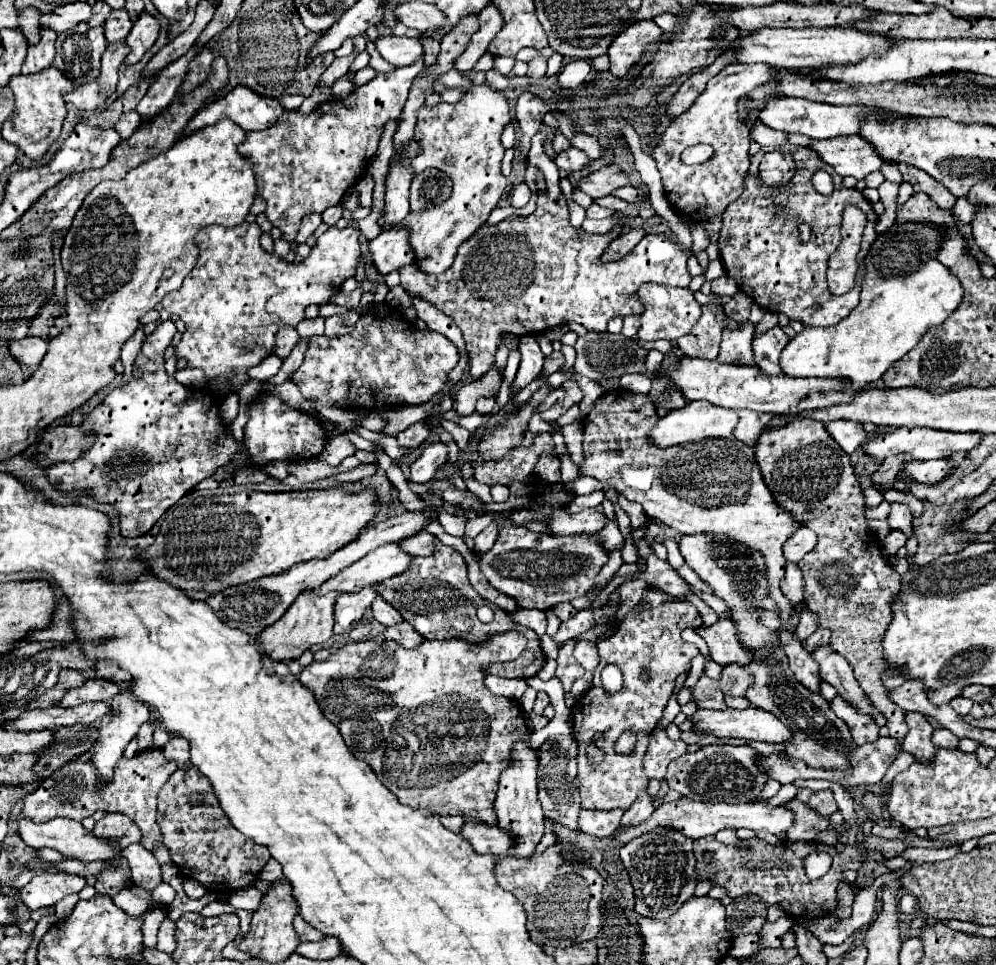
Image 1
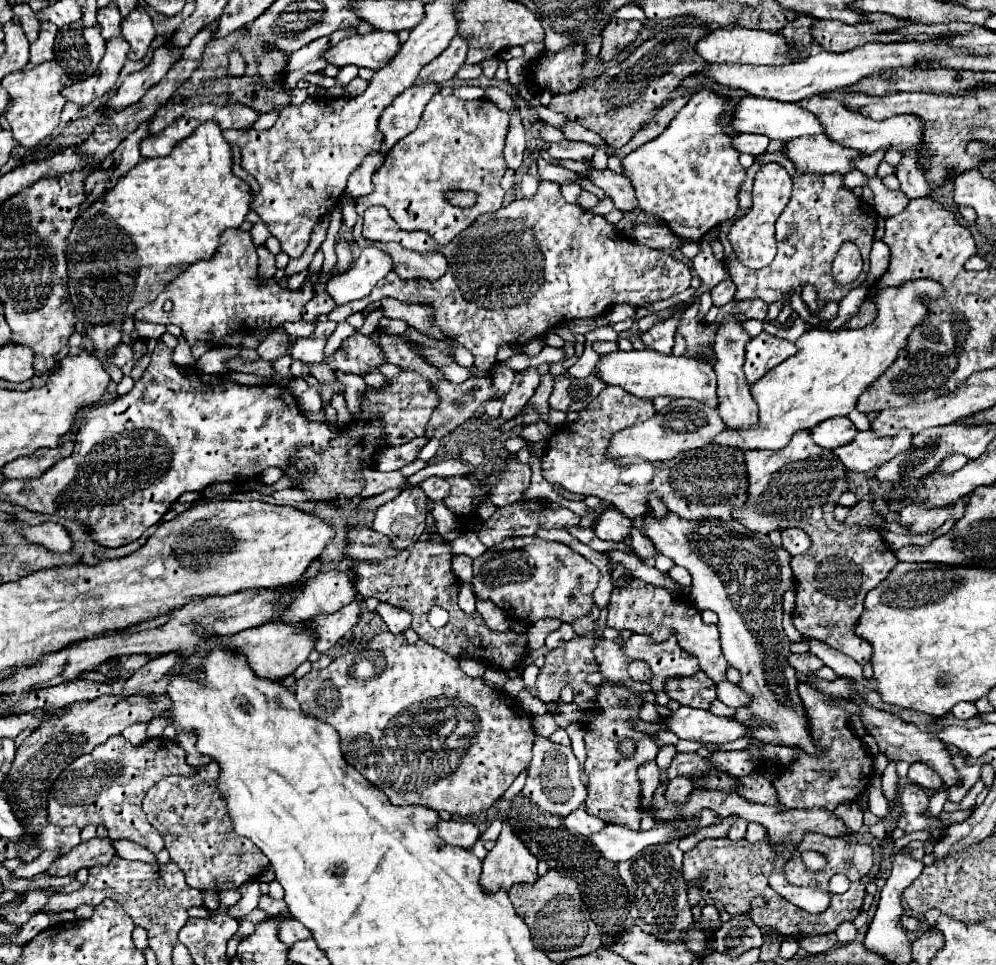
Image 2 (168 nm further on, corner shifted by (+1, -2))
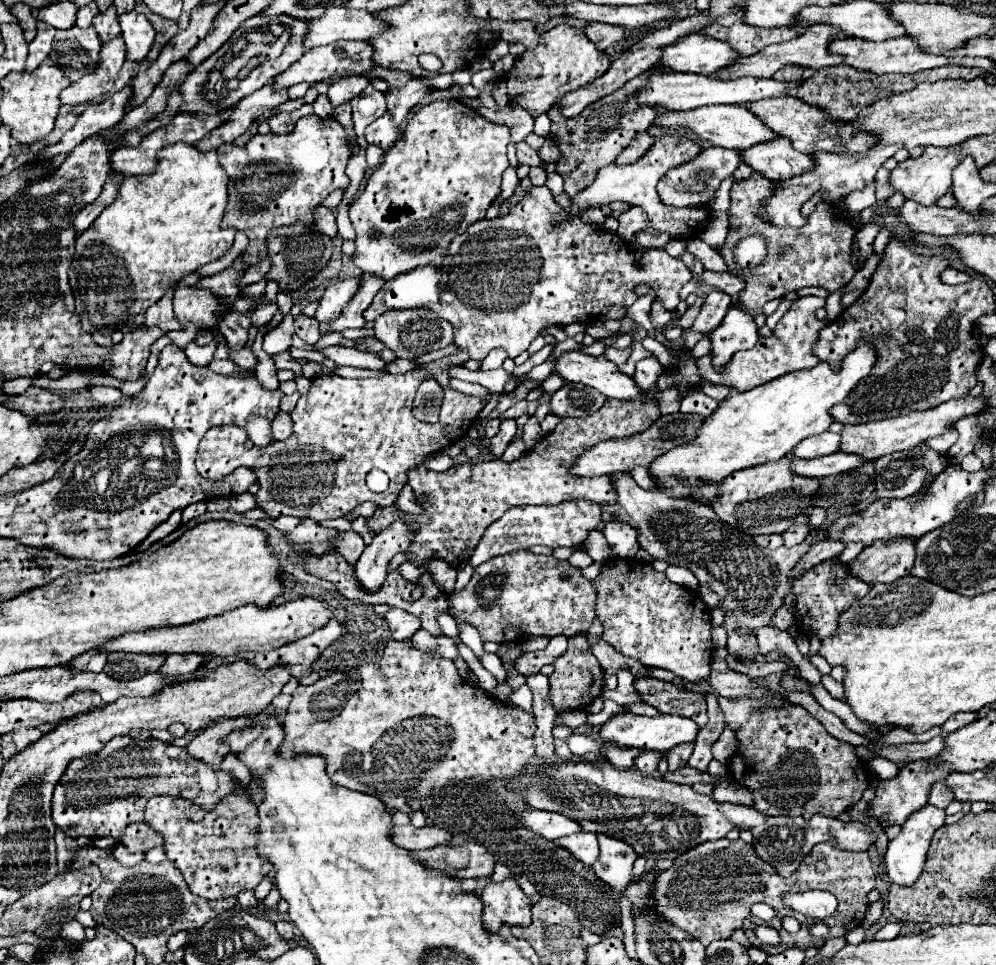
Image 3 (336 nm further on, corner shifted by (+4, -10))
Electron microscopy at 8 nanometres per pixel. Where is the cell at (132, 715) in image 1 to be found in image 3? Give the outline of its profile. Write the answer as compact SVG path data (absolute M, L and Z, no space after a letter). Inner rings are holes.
M168 654L166 662L162 664L162 668L158 670L158 674L162 678L182 678L192 674L194 670L198 670L208 658L204 654Z

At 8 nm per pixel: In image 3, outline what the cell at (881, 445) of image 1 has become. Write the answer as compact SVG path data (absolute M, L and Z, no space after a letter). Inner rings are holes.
M834 452L830 456L820 456L814 460L794 460L792 470L800 476L832 476L832 474L842 474L850 472L854 468L860 468L868 460L862 460L860 456L854 456L850 452Z

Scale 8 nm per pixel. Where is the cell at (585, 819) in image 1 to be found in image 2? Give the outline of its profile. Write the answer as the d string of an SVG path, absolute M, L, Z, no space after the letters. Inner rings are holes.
M577 808L577 810L571 812L569 816L561 818L561 824L563 824L567 830L571 830L571 832L575 832L575 834L583 834L583 836L589 836L589 834L593 834L593 832L599 832L601 828L607 826L607 824L601 824L601 820L597 820L595 816L589 816L589 814L585 812L585 808Z

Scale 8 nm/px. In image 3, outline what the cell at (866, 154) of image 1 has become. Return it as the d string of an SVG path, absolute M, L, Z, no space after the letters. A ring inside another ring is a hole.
M786 138L756 144L754 148L742 152L742 160L772 180L788 180L814 166L814 158L794 150Z

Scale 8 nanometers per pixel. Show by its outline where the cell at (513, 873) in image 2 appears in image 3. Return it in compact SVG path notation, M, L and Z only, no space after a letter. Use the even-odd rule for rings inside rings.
M508 878L504 882L488 882L482 890L482 902L484 902L484 926L490 932L496 932L500 924L530 924L530 898L522 892L520 884L514 878Z

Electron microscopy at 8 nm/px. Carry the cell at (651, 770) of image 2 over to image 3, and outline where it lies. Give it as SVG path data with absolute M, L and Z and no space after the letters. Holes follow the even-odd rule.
M648 750L648 752L640 754L640 756L634 760L634 766L636 766L640 772L644 772L644 774L654 774L658 762L660 762L660 754Z

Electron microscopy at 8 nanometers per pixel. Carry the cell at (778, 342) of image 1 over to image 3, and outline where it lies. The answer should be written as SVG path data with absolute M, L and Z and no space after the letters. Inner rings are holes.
M800 296L800 298L792 300L790 308L774 328L774 336L760 338L754 348L736 352L732 362L722 372L712 370L710 354L706 354L696 360L698 372L712 384L724 384L724 386L736 388L738 392L746 392L746 390L752 390L764 382L770 382L770 380L782 376L782 374L816 366L820 360L814 358L812 350L814 350L814 344L818 342L818 332L826 324L826 320L816 318L816 310L822 306L824 306L824 298L816 298L816 296Z

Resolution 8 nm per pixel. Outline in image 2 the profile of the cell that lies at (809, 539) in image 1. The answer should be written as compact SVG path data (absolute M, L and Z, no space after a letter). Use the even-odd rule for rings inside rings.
M787 528L781 532L781 536L783 536L783 548L793 556L805 552L811 544L809 536L805 536L805 532L801 532L797 528Z

